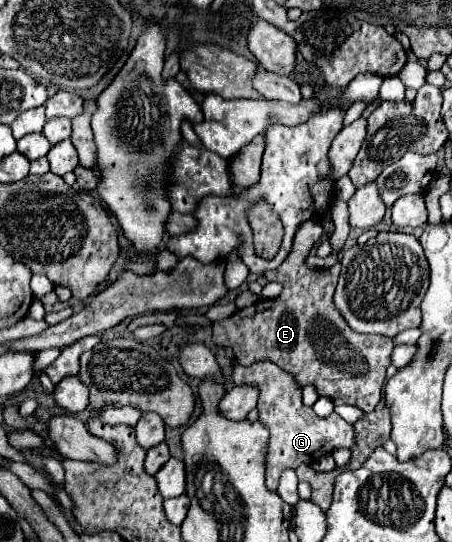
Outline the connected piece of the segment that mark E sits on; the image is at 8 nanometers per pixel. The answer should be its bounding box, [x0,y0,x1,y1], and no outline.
[213,221,393,413]

